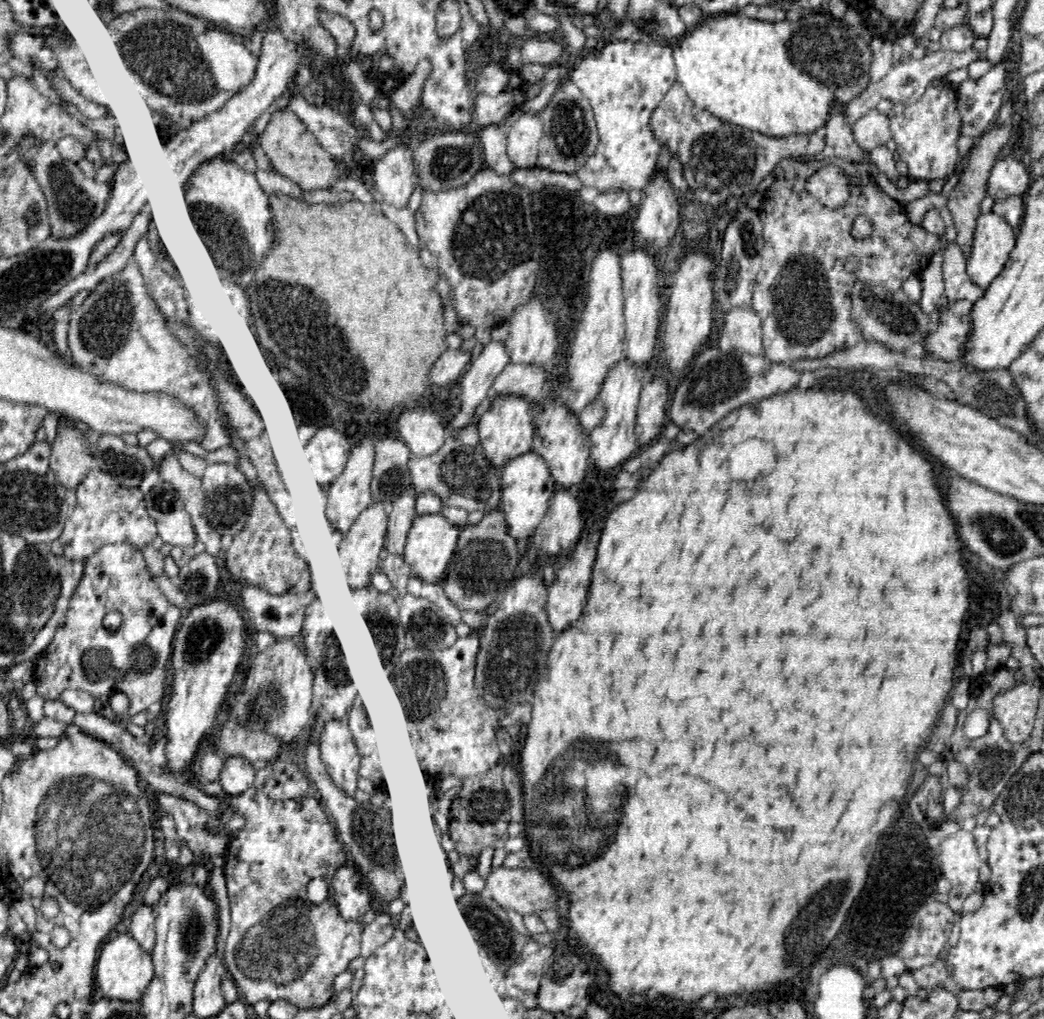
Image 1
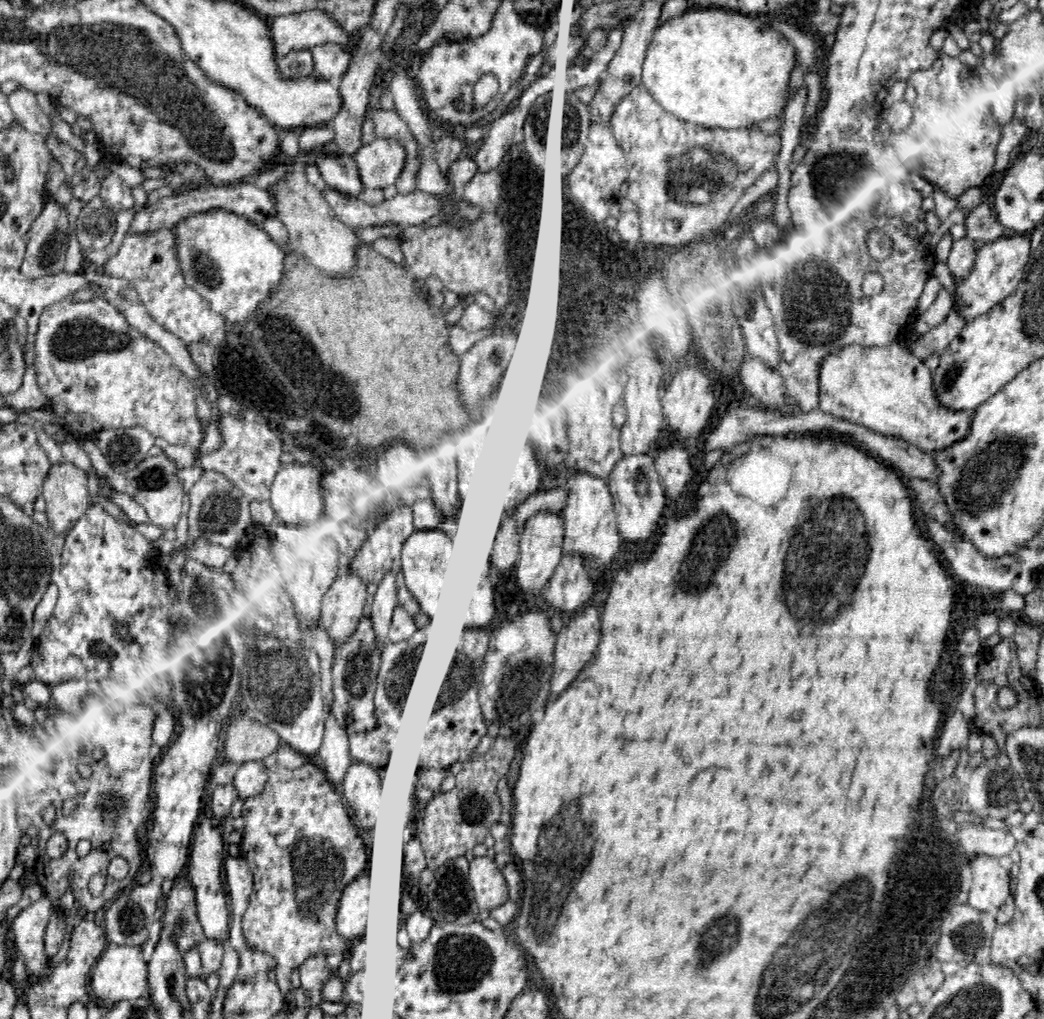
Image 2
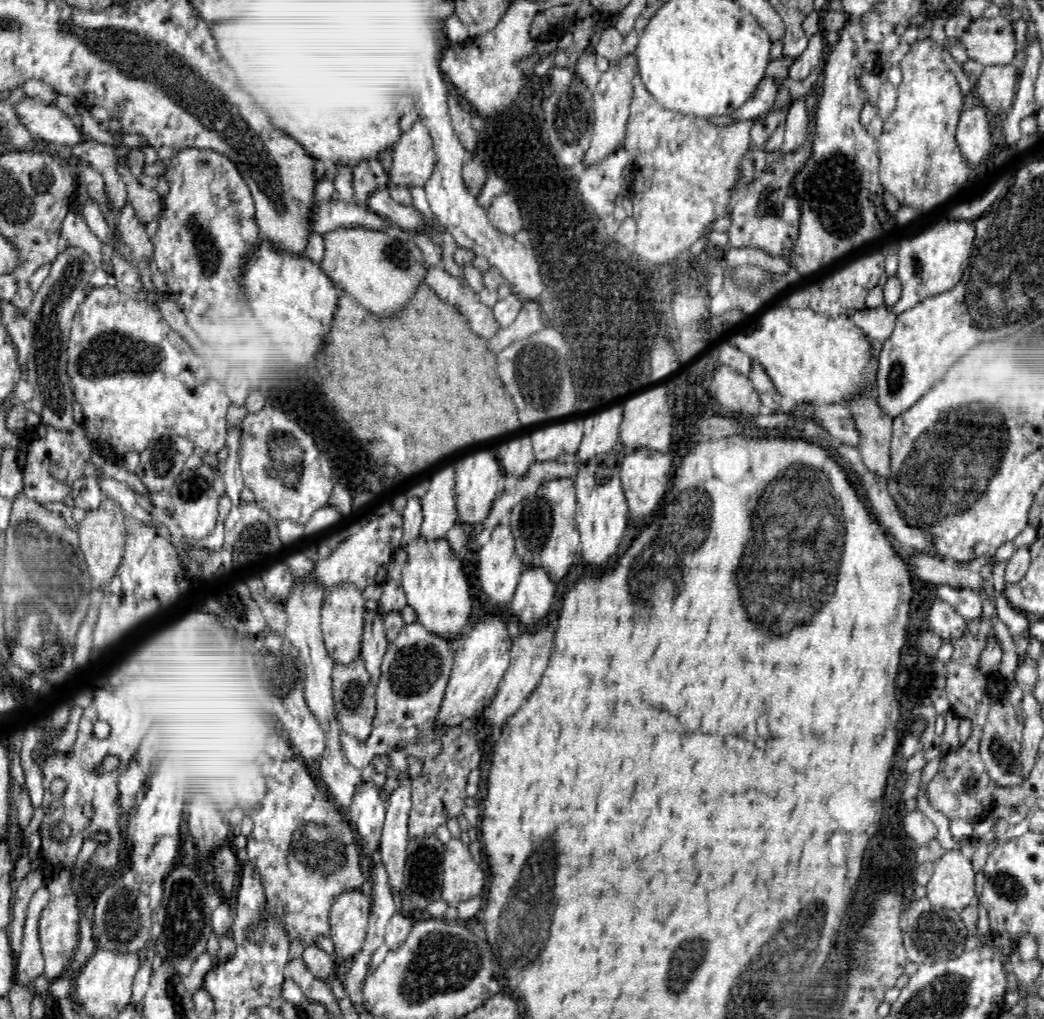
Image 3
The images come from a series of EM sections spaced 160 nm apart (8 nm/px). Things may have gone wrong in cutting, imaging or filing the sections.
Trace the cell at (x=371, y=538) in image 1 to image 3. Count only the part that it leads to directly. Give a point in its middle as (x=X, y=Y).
(x=342, y=615)

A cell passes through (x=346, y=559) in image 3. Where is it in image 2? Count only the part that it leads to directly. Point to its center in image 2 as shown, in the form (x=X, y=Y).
(x=382, y=553)

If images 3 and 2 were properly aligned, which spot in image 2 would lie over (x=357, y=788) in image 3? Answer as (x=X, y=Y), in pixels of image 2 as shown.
(x=358, y=792)

